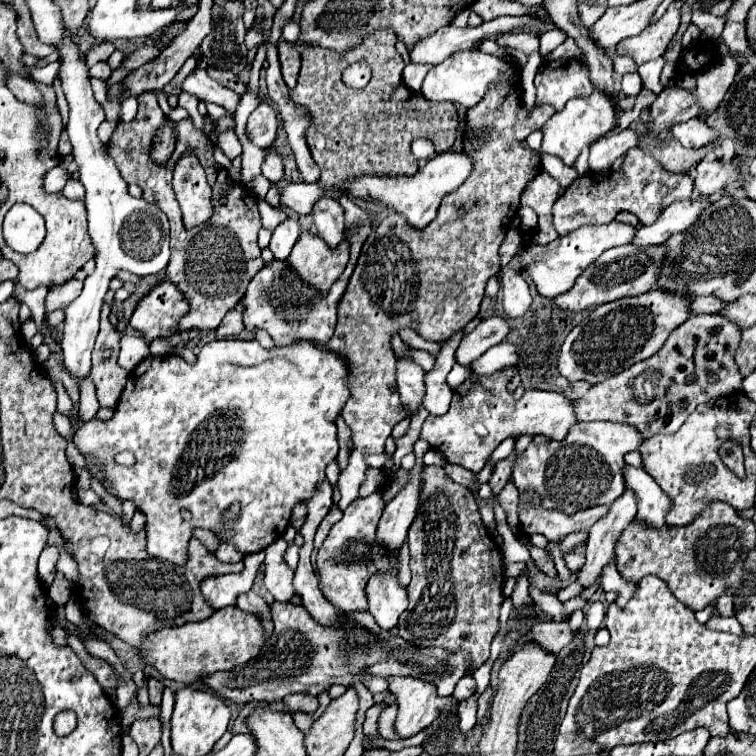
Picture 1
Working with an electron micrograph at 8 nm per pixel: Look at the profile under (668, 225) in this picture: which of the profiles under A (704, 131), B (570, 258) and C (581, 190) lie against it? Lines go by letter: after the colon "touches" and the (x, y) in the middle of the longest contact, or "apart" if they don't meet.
A: apart
B: touches (635, 233)
C: touches (663, 209)

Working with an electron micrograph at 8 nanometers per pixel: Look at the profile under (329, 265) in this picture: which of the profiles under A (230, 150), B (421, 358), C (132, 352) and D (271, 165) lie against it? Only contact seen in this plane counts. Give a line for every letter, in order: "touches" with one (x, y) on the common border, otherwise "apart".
A: apart
B: apart
C: apart
D: apart

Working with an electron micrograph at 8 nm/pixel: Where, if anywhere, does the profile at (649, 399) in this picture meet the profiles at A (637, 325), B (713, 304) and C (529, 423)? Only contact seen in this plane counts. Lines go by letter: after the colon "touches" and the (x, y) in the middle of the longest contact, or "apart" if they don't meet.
A: touches (643, 359)
B: touches (705, 313)
C: touches (575, 413)

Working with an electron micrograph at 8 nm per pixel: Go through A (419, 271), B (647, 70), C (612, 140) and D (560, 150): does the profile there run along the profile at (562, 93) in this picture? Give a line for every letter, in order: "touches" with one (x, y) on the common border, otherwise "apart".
A: touches (547, 104)
B: apart
C: apart
D: touches (575, 97)

